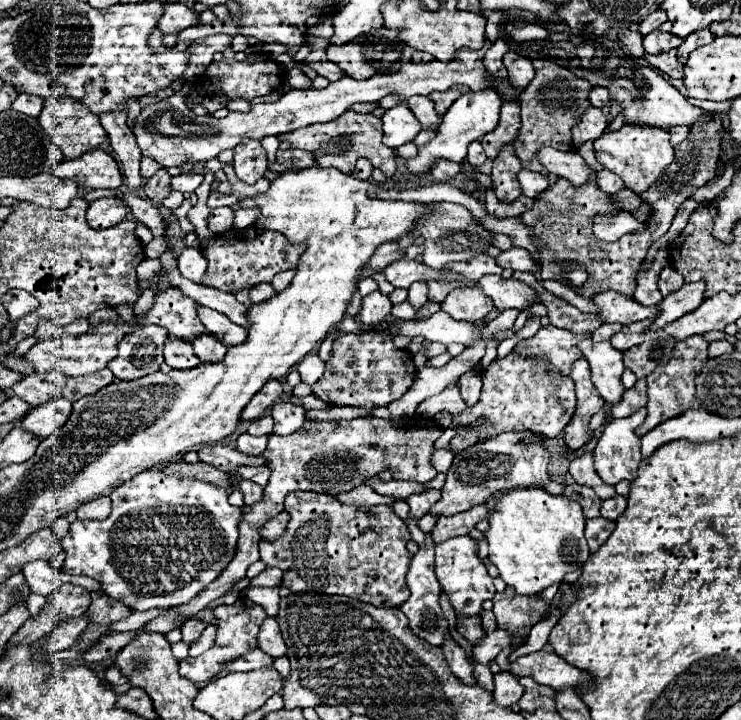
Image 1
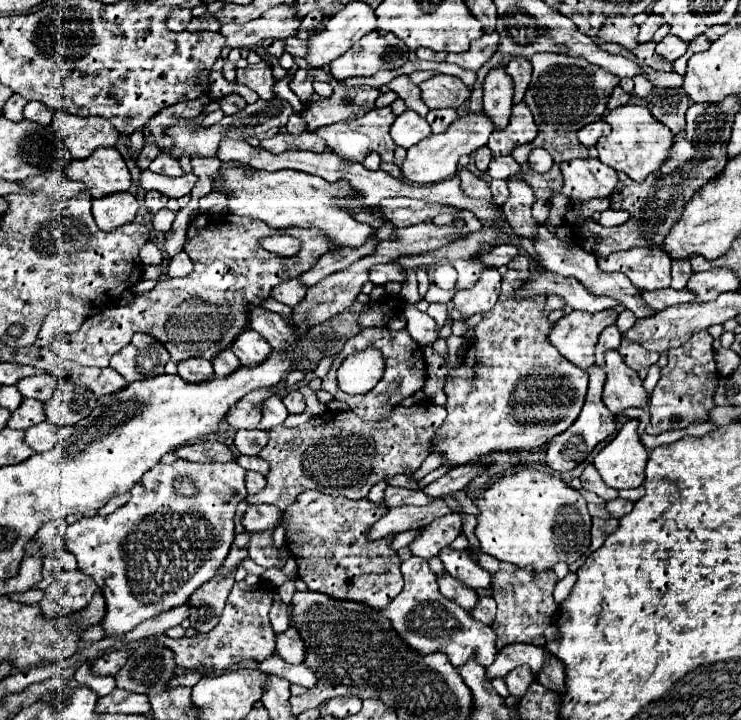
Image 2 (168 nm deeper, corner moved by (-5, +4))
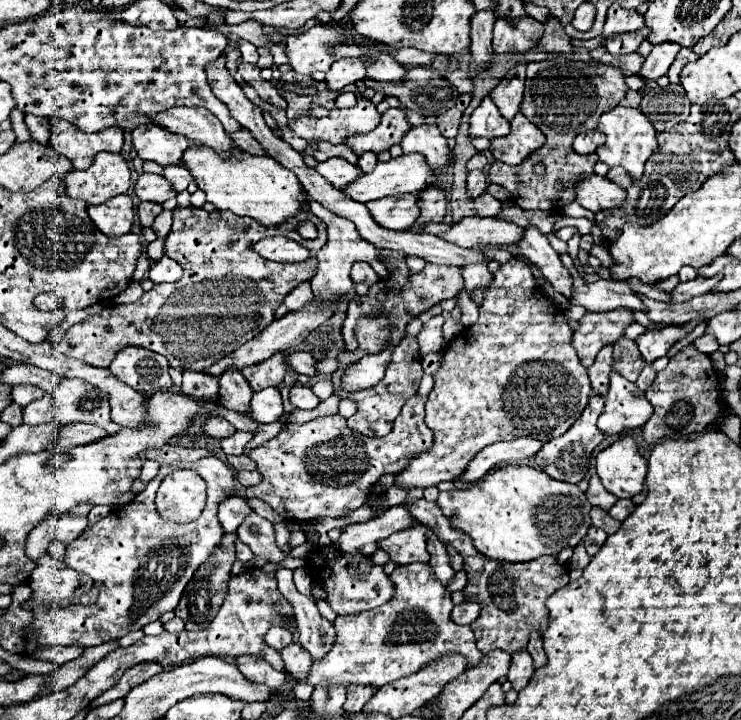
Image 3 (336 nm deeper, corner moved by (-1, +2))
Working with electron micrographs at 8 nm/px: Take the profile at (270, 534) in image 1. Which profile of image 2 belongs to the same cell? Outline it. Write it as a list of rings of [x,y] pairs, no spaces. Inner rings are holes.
[[[258,504],[258,506],[248,506],[244,516],[242,516],[242,526],[246,532],[258,532],[258,530],[268,530],[276,528],[280,520],[280,510],[270,504]]]

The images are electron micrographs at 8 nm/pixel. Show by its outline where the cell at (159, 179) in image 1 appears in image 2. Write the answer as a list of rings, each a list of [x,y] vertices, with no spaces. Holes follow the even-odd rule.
[[[148,192],[146,198],[144,198],[144,204],[146,204],[146,208],[148,208],[150,214],[156,214],[158,210],[166,208],[166,202],[168,202],[168,198],[160,196],[158,192]]]

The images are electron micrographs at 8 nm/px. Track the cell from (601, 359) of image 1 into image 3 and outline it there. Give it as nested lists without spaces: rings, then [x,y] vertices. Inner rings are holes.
[[[610,374],[608,394],[604,396],[604,412],[598,418],[598,428],[604,434],[622,434],[646,424],[652,416],[652,404],[646,400],[646,394],[630,382],[622,378],[622,374]]]

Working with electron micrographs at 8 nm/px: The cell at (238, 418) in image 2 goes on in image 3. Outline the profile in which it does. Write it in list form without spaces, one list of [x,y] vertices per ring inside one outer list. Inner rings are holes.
[[[210,416],[202,430],[204,430],[204,434],[208,434],[212,438],[226,438],[226,436],[232,436],[236,432],[236,428],[220,416]]]

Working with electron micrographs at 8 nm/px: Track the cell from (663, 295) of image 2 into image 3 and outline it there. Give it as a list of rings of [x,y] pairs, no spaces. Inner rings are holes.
[[[720,274],[714,276],[714,278],[694,278],[690,282],[684,282],[684,284],[678,284],[676,290],[670,292],[670,304],[676,304],[676,302],[686,302],[688,298],[694,298],[694,296],[700,296],[700,294],[706,294],[714,288],[714,284],[720,280]]]

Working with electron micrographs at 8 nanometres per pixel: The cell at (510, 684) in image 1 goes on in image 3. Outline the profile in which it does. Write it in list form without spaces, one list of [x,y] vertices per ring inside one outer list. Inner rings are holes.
[[[520,650],[520,652],[514,652],[512,654],[512,666],[510,666],[510,672],[508,672],[508,682],[512,684],[512,688],[518,692],[522,690],[528,680],[532,678],[534,674],[534,664],[532,664],[532,658],[526,650]]]

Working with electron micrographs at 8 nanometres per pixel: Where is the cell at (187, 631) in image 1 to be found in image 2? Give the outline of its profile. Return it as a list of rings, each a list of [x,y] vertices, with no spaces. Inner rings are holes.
[[[232,572],[226,576],[214,576],[188,598],[190,604],[188,618],[190,618],[190,626],[196,632],[210,632],[218,624],[218,618],[224,610],[232,584],[234,584]]]

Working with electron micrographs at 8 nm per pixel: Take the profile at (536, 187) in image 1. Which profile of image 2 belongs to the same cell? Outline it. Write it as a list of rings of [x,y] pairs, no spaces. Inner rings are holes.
[[[504,156],[504,158],[494,158],[490,162],[490,168],[488,168],[488,176],[490,178],[508,178],[512,174],[520,172],[520,166],[516,164],[516,160],[512,156]]]

